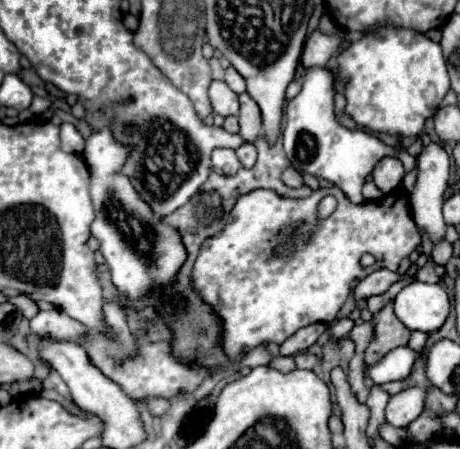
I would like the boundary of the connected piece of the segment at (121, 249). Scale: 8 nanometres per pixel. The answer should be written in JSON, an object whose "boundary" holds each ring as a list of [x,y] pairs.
{"boundary":[[[109,126],[91,130],[85,142],[83,160],[89,170],[89,192],[95,208],[95,220],[91,224],[91,236],[99,240],[99,252],[111,270],[111,282],[117,292],[131,300],[141,300],[153,288],[163,288],[161,294],[171,294],[177,272],[187,260],[187,248],[177,228],[165,224],[151,206],[137,194],[129,176],[121,170],[133,152],[133,146],[119,144]]]}

